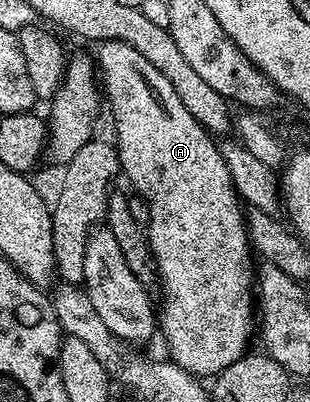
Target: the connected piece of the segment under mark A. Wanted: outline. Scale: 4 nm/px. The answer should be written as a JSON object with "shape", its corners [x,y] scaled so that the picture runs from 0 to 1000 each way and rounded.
{"shape":[[[342,100],[319,112],[323,119],[303,132],[303,144],[316,157],[329,187],[329,219],[342,231],[342,249],[361,256],[361,299],[374,306],[374,348],[368,366],[387,386],[387,420],[397,445],[413,445],[439,465],[445,485],[465,495],[465,507],[477,515],[477,547],[471,537],[471,575],[477,580],[477,609],[490,624],[490,654],[500,684],[516,697],[516,726],[529,739],[510,746],[510,826],[542,853],[539,883],[558,905],[581,915],[597,915],[635,940],[690,940],[729,910],[768,900],[803,873],[800,843],[819,836],[819,657],[813,667],[816,629],[806,624],[800,602],[800,570],[794,565],[794,537],[781,525],[781,500],[761,485],[761,465],[742,443],[742,423],[729,423],[729,403],[710,381],[710,358],[694,348],[687,331],[668,328],[652,311],[587,264],[587,244],[574,244],[574,224],[535,204],[535,194],[471,144],[406,104],[377,100]]]}

